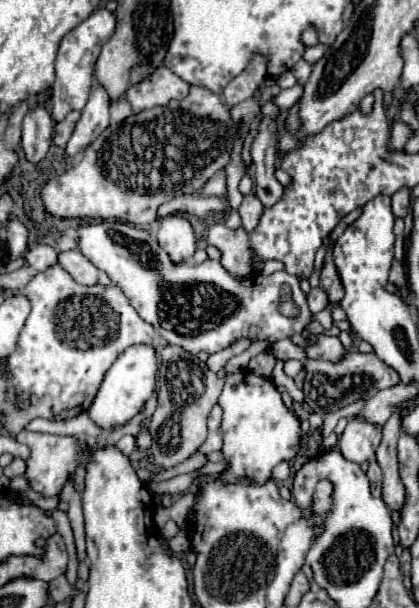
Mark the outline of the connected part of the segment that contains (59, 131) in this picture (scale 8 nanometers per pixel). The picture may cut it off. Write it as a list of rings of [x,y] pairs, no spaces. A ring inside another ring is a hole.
[[[71,111],[61,123],[55,125],[55,137],[53,137],[53,143],[55,143],[57,147],[65,147],[65,145],[67,145],[69,137],[71,137],[75,125],[77,125],[77,121],[79,121],[79,111]]]

